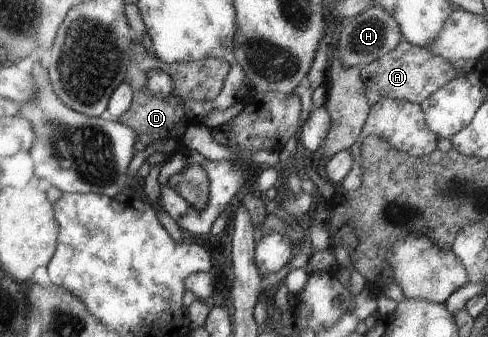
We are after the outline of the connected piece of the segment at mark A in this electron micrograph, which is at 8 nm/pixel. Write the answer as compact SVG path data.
M403 39L393 51L365 64L360 69L360 76L364 83L367 99L371 104L387 98L397 98L420 104L427 96L433 95L449 80L453 80L455 76L463 72L465 72L463 65L450 63L444 57L432 54L427 48L411 45Z

